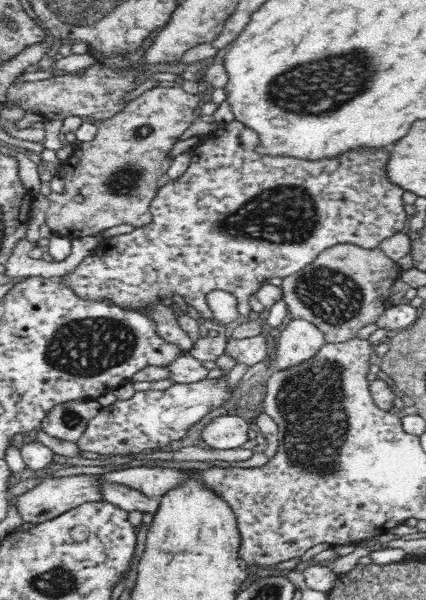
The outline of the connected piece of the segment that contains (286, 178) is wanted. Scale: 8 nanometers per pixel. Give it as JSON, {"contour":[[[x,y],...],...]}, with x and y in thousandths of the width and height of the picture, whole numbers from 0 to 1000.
{"contour":[[[545,200],[540,205],[519,207],[509,218],[498,218],[486,225],[474,225],[474,240],[446,252],[451,265],[439,283],[411,300],[387,300],[369,315],[362,332],[354,335],[354,367],[352,375],[329,382],[315,382],[310,388],[296,392],[275,392],[261,398],[235,402],[232,412],[207,423],[178,445],[174,452],[150,457],[127,465],[148,473],[150,478],[164,480],[188,498],[202,502],[235,502],[251,498],[265,508],[284,512],[284,515],[317,515],[331,518],[338,525],[354,528],[364,538],[366,555],[394,572],[415,575],[427,585],[444,585],[451,580],[453,568],[448,562],[427,548],[418,530],[408,523],[404,510],[380,507],[380,498],[406,502],[408,492],[423,492],[437,503],[437,508],[455,512],[465,522],[481,532],[502,533],[500,518],[486,507],[484,492],[493,485],[521,483],[545,488],[559,500],[559,518],[568,527],[582,527],[592,518],[587,510],[587,492],[610,487],[615,475],[638,462],[676,462],[704,452],[709,445],[718,445],[732,438],[756,418],[793,408],[793,405],[829,405],[852,412],[854,415],[878,415],[890,412],[890,405],[941,388],[953,375],[953,353],[948,352],[951,338],[944,333],[944,323],[951,320],[944,312],[915,305],[904,283],[906,270],[913,267],[913,247],[836,247],[817,250],[775,263],[756,263],[749,267],[700,265],[695,260],[634,260],[606,253],[601,245],[610,242],[610,227],[606,220],[587,215],[577,207]]]}

